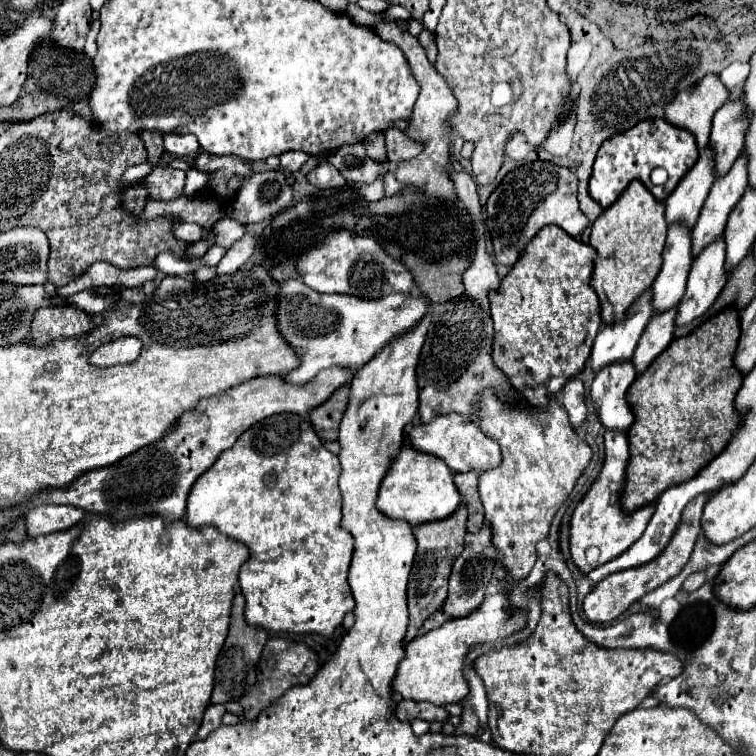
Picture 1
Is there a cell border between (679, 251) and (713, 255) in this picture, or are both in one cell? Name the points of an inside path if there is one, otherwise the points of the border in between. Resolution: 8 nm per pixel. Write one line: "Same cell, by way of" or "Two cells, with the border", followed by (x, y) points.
Two cells, with the border (676, 308), (676, 306), (679, 305), (679, 303), (681, 302), (683, 295), (685, 294), (688, 274), (694, 260)

